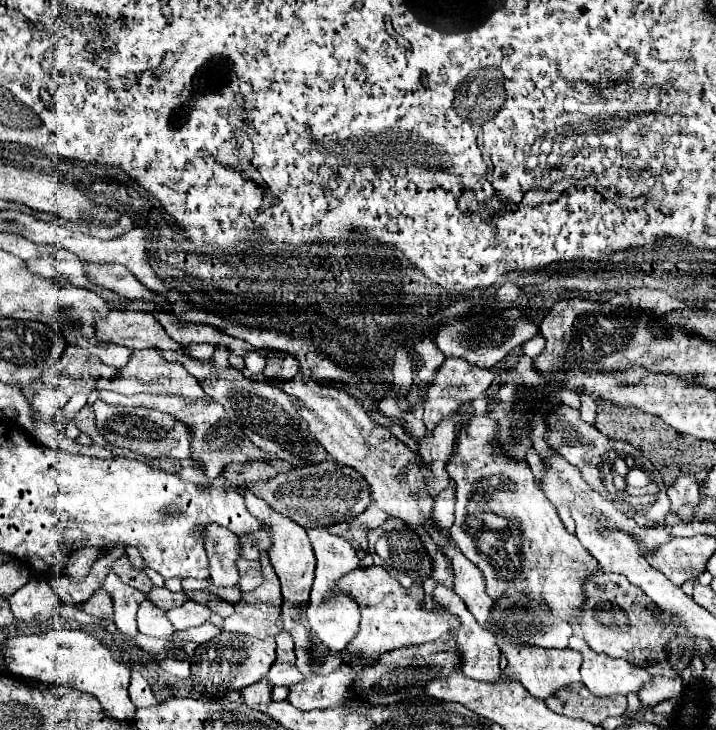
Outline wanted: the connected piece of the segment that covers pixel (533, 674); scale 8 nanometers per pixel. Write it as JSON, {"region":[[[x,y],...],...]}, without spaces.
{"region":[[[502,639],[498,641],[498,647],[508,659],[508,667],[504,669],[504,677],[522,683],[538,699],[548,697],[550,693],[556,691],[556,687],[564,687],[564,685],[580,681],[578,669],[580,669],[582,657],[580,657],[578,651],[572,651],[572,649],[540,649],[540,647],[502,641]]]}

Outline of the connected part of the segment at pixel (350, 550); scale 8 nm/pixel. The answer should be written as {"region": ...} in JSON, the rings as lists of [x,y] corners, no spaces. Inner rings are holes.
{"region":[[[308,529],[308,537],[316,555],[316,577],[314,577],[314,585],[312,585],[312,593],[310,593],[310,605],[306,609],[306,619],[312,627],[312,631],[316,633],[316,637],[332,651],[332,653],[342,653],[348,643],[352,641],[352,637],[356,637],[358,633],[358,625],[360,625],[360,611],[356,601],[352,601],[352,597],[348,597],[348,593],[340,593],[340,589],[336,589],[336,581],[340,577],[344,577],[346,573],[354,571],[360,565],[360,559],[354,551],[354,547],[342,539],[342,537],[334,537],[328,533],[328,529]]]}

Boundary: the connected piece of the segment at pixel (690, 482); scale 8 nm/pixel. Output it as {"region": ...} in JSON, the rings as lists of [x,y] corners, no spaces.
{"region":[[[678,475],[672,485],[668,485],[668,497],[672,501],[672,513],[678,511],[684,503],[698,505],[698,481],[694,475]]]}

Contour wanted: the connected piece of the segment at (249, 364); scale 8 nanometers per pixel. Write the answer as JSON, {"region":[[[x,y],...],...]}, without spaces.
{"region":[[[247,352],[243,358],[245,367],[255,375],[261,375],[266,361],[258,352]]]}

